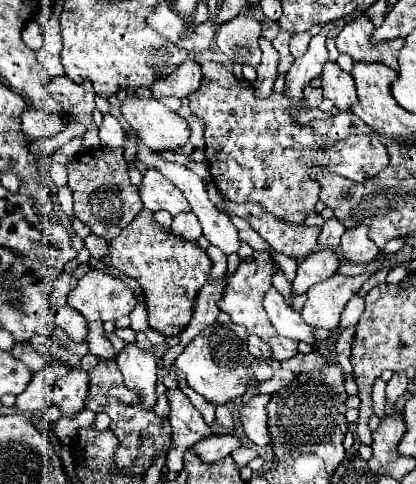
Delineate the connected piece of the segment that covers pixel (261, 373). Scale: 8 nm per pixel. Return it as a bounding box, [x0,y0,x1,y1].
[252,358,274,380]

